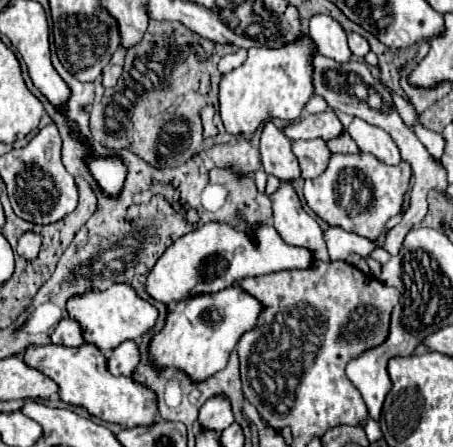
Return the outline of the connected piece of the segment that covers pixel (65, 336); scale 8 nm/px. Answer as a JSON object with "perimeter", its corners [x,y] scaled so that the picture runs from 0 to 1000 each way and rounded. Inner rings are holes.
{"perimeter":[[[152,709],[135,714],[130,727],[113,740],[113,767],[148,772],[148,776],[174,776],[174,772],[183,772],[183,754],[179,754],[174,727],[166,718],[157,718]]]}

